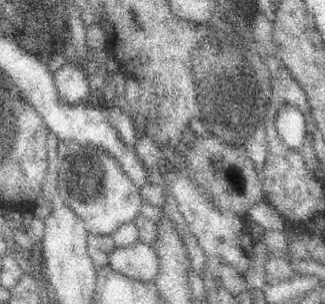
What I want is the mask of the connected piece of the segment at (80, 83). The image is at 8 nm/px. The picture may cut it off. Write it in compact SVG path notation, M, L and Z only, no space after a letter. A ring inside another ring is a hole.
M74 64L62 66L53 79L58 95L68 104L83 103L89 95L85 74Z

